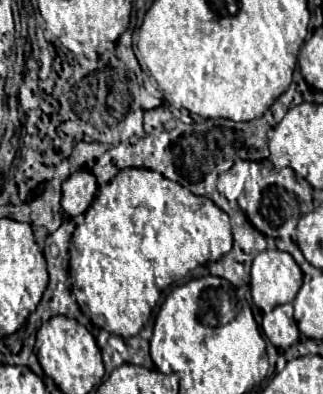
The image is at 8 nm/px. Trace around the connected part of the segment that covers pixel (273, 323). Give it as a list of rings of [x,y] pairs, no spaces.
[[[289,303],[279,305],[273,311],[265,313],[261,321],[261,329],[277,349],[287,349],[299,339],[297,323],[293,317],[293,307]]]

